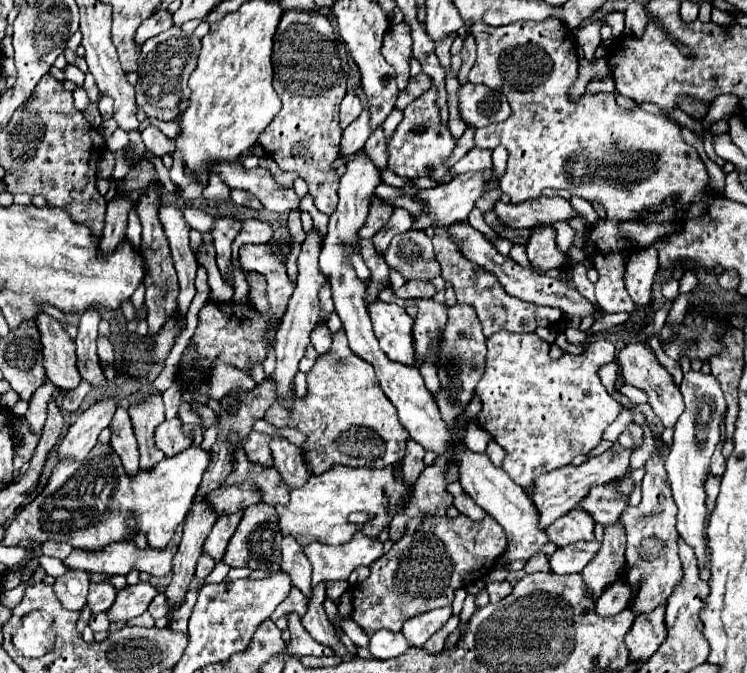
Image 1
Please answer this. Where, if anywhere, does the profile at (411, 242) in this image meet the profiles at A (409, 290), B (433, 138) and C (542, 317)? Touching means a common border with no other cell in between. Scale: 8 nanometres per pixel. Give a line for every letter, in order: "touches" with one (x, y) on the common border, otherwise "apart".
A: touches (419, 279)
B: apart
C: touches (436, 257)

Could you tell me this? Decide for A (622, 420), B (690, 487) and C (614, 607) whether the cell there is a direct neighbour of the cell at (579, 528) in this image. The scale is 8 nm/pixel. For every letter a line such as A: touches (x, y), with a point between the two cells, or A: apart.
A: apart
B: apart
C: apart

